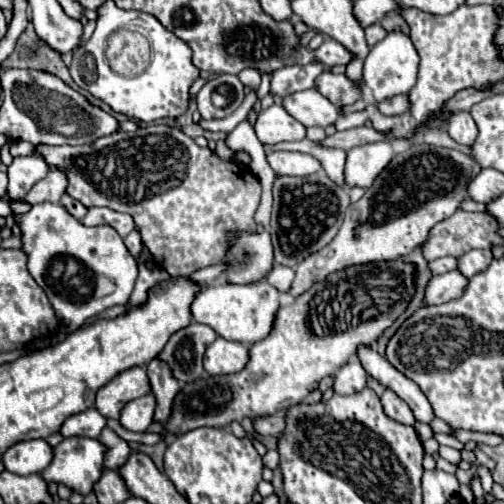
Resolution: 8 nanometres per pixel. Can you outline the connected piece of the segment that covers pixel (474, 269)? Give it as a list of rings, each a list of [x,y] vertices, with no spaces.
[[[475,249],[467,251],[465,255],[457,257],[457,271],[463,273],[465,277],[473,277],[475,273],[483,271],[493,259],[493,253],[489,249]]]

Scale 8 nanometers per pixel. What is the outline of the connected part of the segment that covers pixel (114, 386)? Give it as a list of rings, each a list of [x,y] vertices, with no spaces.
[[[131,367],[115,375],[107,385],[103,385],[95,395],[95,409],[103,417],[117,419],[121,407],[129,399],[137,399],[149,393],[149,379],[143,367]]]

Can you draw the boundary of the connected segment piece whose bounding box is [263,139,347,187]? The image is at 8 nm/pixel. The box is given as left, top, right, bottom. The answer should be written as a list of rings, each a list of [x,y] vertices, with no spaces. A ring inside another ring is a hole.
[[[301,139],[295,143],[273,143],[273,145],[263,145],[267,151],[299,151],[299,153],[309,153],[313,155],[323,171],[327,173],[327,177],[331,181],[335,181],[337,185],[345,187],[345,159],[347,153],[343,149],[335,149],[335,147],[325,147],[325,145],[317,145],[309,139]]]

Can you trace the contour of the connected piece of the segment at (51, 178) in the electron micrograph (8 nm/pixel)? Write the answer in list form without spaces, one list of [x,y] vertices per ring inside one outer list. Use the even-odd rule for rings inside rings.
[[[59,169],[49,171],[49,175],[45,179],[41,179],[41,183],[37,183],[33,187],[33,191],[29,191],[29,195],[25,197],[25,201],[29,203],[57,203],[61,199],[61,195],[67,189],[67,175]]]

